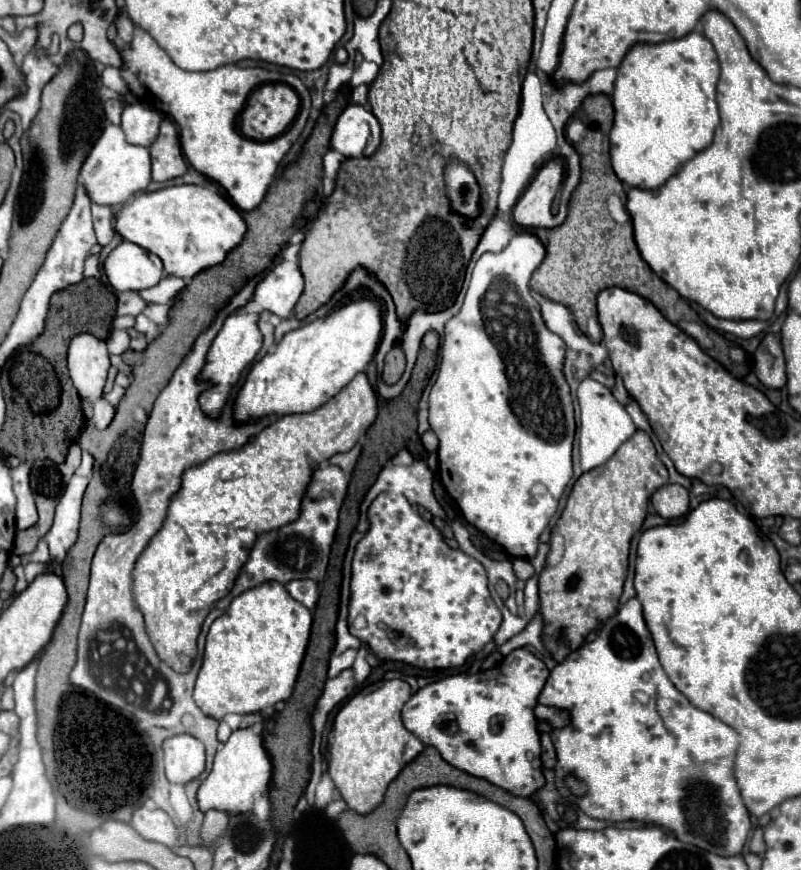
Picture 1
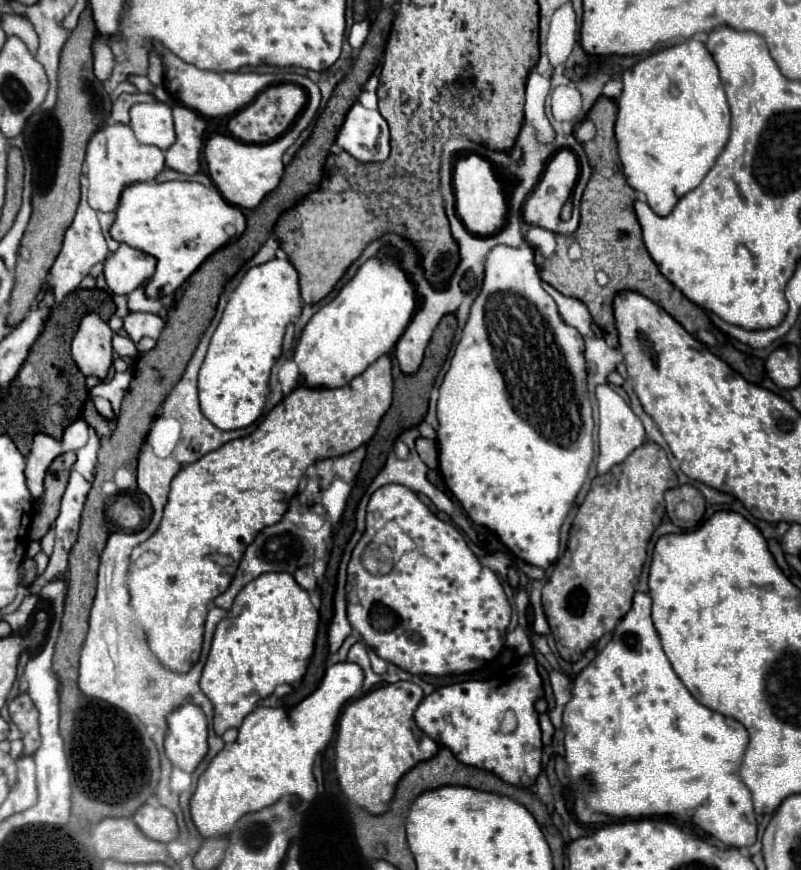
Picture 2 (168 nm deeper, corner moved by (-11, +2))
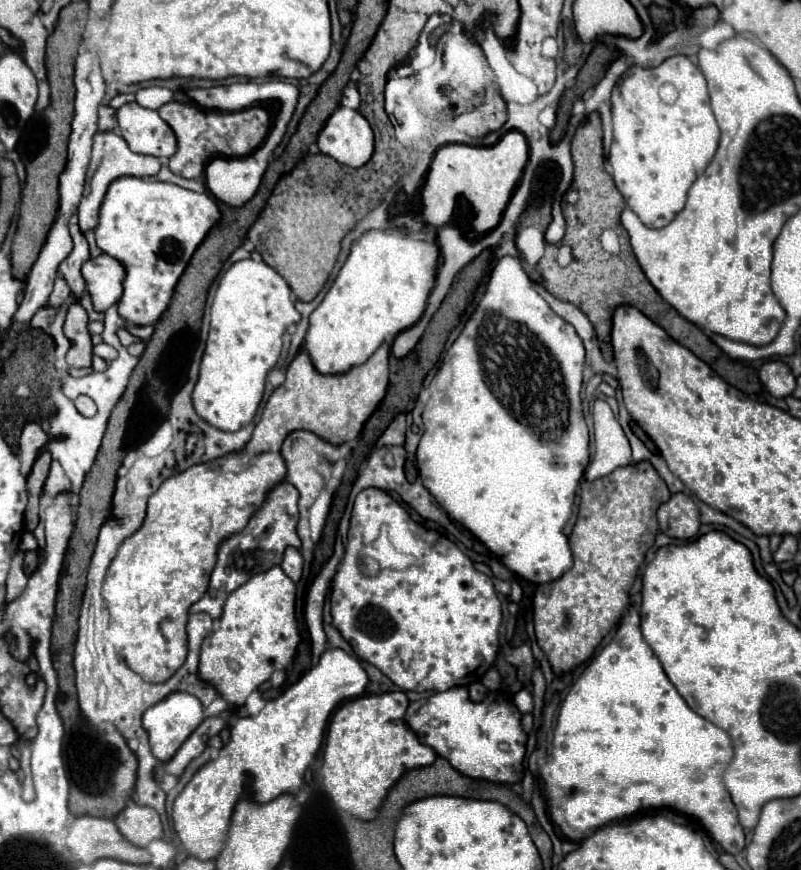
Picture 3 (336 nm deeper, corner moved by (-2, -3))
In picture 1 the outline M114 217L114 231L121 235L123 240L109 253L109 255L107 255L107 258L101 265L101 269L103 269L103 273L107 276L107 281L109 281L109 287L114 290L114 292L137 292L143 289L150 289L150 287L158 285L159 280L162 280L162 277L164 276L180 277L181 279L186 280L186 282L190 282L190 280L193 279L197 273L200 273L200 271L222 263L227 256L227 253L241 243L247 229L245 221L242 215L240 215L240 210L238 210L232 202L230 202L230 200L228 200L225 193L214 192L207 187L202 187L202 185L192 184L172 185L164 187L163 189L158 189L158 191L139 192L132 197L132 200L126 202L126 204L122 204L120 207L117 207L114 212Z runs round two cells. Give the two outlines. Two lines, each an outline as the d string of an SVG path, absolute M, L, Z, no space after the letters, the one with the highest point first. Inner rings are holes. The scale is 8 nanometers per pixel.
M172 185L152 192L139 192L114 212L114 231L122 239L157 255L163 262L164 276L180 277L190 282L197 273L224 261L227 253L241 243L247 226L238 210L223 192L214 192L202 185Z
M125 240L107 255L101 269L114 292L150 289L164 277L163 262L157 255Z

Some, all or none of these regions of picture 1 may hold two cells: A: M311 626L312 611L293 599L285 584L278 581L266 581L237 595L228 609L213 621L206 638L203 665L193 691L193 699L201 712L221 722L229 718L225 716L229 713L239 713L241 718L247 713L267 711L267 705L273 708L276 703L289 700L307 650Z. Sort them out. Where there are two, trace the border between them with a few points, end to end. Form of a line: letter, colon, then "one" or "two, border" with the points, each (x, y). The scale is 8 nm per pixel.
A: one

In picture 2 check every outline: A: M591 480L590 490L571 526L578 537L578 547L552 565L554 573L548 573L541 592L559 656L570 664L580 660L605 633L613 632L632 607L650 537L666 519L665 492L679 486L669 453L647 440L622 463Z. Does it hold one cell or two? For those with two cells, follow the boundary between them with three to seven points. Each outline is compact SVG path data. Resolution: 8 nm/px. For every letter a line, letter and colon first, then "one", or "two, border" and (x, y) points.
A: one

